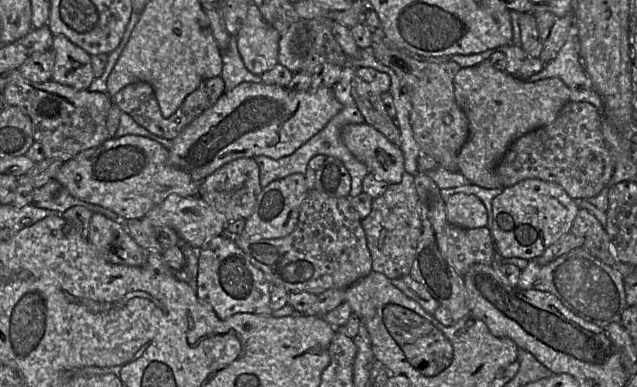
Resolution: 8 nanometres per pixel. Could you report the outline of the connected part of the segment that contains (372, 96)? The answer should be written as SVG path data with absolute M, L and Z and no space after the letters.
M355 76L351 81L351 95L367 124L377 129L395 146L401 146L398 126L391 119L382 102L381 93L368 82Z

